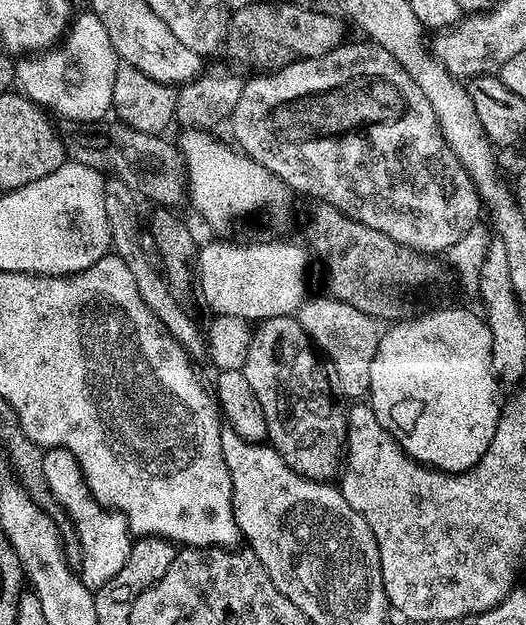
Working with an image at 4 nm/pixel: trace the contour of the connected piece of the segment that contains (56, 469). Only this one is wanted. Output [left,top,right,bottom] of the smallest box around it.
[42,446,134,592]

